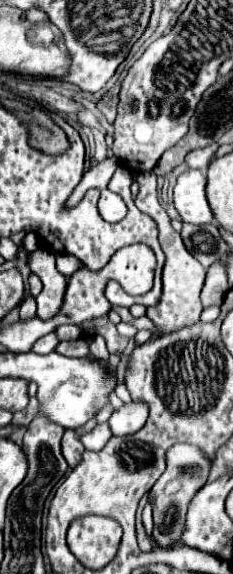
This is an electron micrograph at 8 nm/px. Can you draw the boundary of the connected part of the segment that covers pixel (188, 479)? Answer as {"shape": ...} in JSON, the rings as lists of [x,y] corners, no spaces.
{"shape":[[[174,445],[166,453],[168,467],[162,473],[162,477],[156,481],[156,485],[150,489],[148,497],[154,509],[154,541],[160,547],[172,547],[172,545],[182,545],[182,531],[184,531],[184,521],[186,521],[186,509],[192,501],[192,497],[202,489],[208,481],[210,473],[210,461],[202,455],[200,449],[194,449],[192,445]]]}

